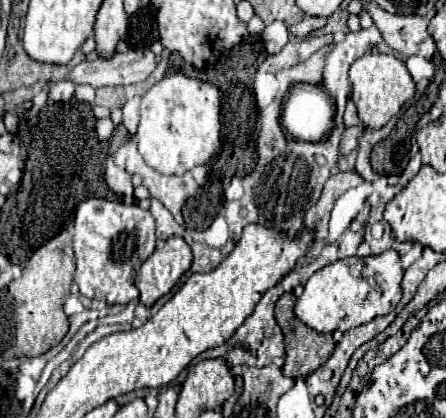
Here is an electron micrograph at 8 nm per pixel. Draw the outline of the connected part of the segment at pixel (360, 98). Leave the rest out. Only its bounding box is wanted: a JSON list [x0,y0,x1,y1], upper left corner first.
[349,53,415,129]

